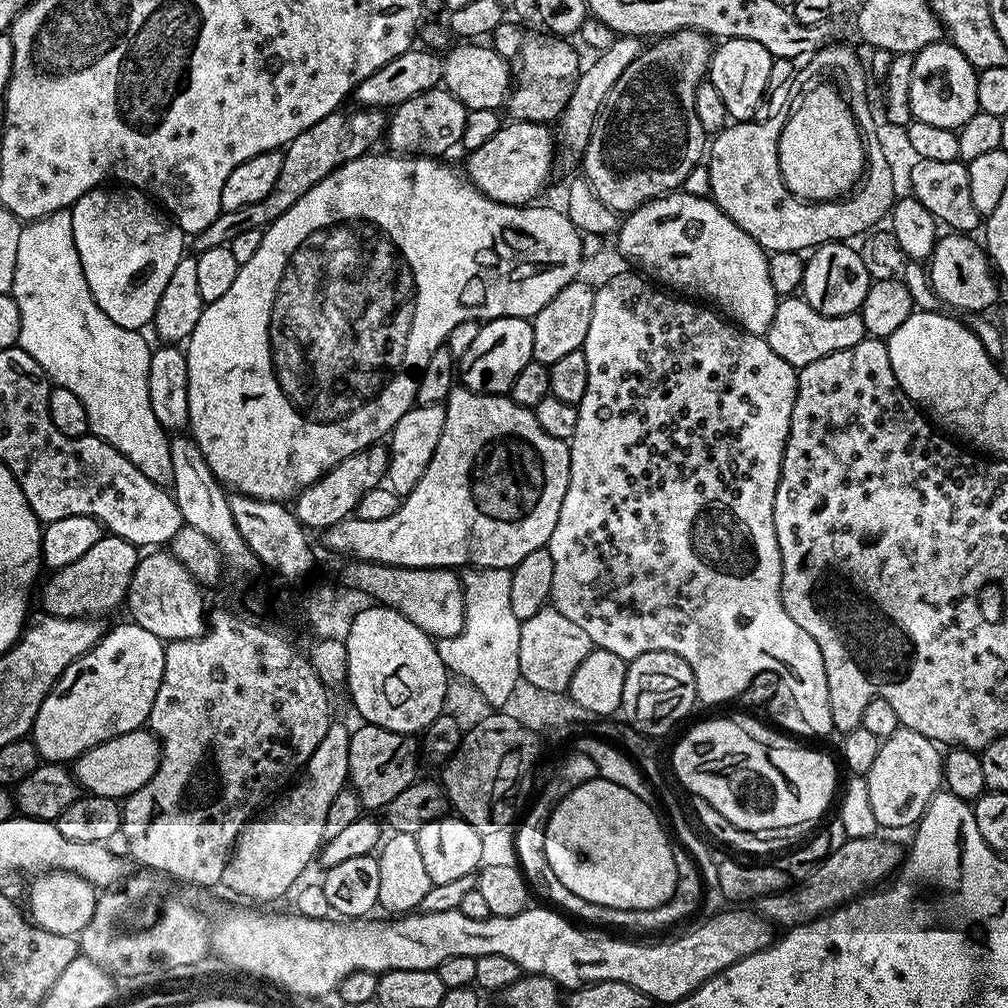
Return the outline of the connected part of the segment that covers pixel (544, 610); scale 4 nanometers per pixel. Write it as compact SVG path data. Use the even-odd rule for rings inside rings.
M545 606L535 609L532 616L520 626L518 642L518 666L520 675L530 686L555 694L567 693L568 684L574 678L574 670L582 666L586 654L594 647L587 627L579 619L567 616L560 608Z

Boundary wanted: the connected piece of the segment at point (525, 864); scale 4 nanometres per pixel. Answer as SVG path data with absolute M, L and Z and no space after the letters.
M545 794L538 795L536 801L532 804L532 809L528 812L528 817L521 822L520 828L515 829L516 838L516 859L518 867L528 880L529 889L541 896L541 901L551 902L557 909L571 914L577 921L589 920L592 924L605 924L605 929L616 930L612 928L629 928L632 932L656 932L659 928L668 928L671 924L676 924L679 920L684 920L687 916L692 916L696 912L696 907L700 904L700 895L703 894L704 888L700 885L702 881L702 872L695 860L692 859L688 849L683 844L673 843L672 853L676 863L676 889L674 894L662 906L654 906L654 910L618 910L610 906L598 906L578 898L550 870L544 858L544 825L548 823L548 817L552 815L553 806Z

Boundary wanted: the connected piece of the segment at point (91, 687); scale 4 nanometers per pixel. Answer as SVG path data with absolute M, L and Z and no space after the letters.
M143 623L120 624L117 628L109 627L99 644L70 662L70 666L66 666L58 682L46 694L32 723L30 738L41 761L49 764L75 762L83 752L110 738L145 727L154 706L154 698L158 694L158 686L162 682L164 646L165 641L155 636Z

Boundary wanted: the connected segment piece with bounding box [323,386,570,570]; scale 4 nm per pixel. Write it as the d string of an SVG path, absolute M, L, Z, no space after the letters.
M463 386L453 387L444 404L446 414L446 426L442 426L442 438L438 438L438 447L434 450L434 458L430 466L426 466L426 474L410 490L408 496L401 499L398 510L390 514L390 518L382 518L379 522L366 522L349 518L336 524L323 533L324 544L332 552L341 552L344 558L353 560L369 560L379 564L389 564L399 568L450 568L460 570L464 563L473 564L476 570L485 568L507 568L515 570L522 558L534 554L534 550L547 545L550 534L554 534L554 526L558 526L558 510L562 510L562 498L566 498L566 486L570 482L570 444L567 440L550 438L542 426L538 426L538 418L535 411L526 406L518 406L511 395L493 394L491 392L472 392Z

